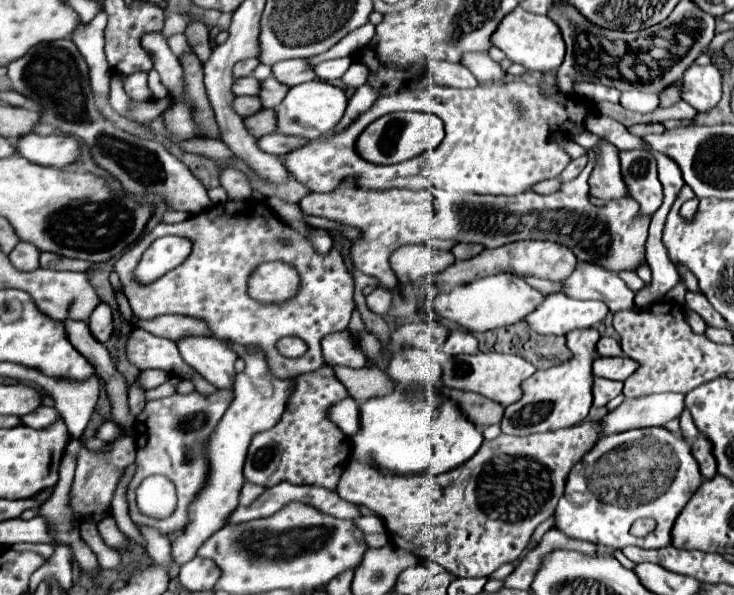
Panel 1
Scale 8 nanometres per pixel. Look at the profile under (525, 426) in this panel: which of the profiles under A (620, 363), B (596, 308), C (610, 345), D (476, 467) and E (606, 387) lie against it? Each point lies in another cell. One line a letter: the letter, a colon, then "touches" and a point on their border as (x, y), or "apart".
A: touches (591, 366)
B: touches (579, 327)
C: touches (596, 345)
D: touches (540, 432)
E: touches (591, 391)

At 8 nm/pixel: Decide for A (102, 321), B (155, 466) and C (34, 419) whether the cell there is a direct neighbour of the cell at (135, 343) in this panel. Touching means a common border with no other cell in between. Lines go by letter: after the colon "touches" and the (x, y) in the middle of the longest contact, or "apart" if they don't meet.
A: apart
B: touches (204, 393)
C: apart

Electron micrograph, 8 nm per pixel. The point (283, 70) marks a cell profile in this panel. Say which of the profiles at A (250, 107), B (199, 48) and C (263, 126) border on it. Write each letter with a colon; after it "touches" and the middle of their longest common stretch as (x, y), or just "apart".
A: apart
B: apart
C: apart

